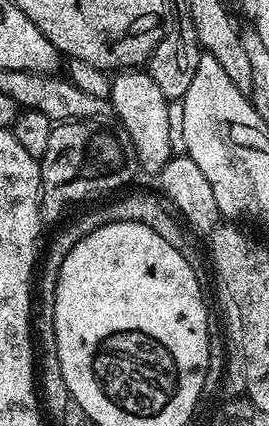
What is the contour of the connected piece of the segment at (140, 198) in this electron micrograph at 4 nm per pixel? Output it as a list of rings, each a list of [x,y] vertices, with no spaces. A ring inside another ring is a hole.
[[[155,193],[153,194],[154,195],[128,194],[125,198],[118,199],[117,202],[108,202],[105,206],[98,207],[97,210],[88,210],[85,214],[78,215],[69,226],[61,225],[59,227],[61,230],[53,236],[52,243],[48,246],[48,251],[46,251],[45,254],[43,251],[42,254],[42,265],[38,270],[38,301],[35,303],[35,306],[40,309],[40,315],[38,315],[35,320],[48,322],[54,316],[54,300],[56,299],[58,276],[60,275],[60,269],[62,268],[62,260],[66,260],[70,248],[74,248],[74,244],[78,244],[78,240],[82,240],[87,234],[94,232],[94,228],[102,228],[111,222],[141,222],[142,224],[146,224],[150,228],[154,228],[154,232],[158,232],[158,236],[162,236],[162,240],[166,240],[170,245],[184,246],[184,259],[190,264],[191,269],[196,266],[196,262],[205,264],[206,258],[202,253],[201,247],[195,245],[193,250],[188,250],[188,243],[193,239],[189,237],[187,233],[184,233],[185,227],[177,221],[173,211],[169,209],[169,207],[165,205]]]

